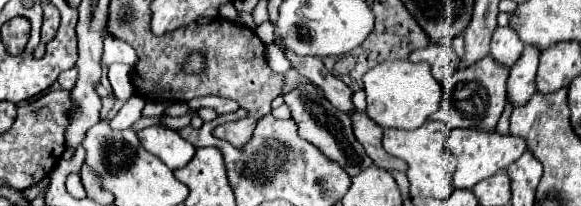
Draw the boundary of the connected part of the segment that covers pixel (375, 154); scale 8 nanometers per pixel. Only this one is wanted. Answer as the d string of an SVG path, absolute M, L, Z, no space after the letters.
M354 110L354 114L350 114L350 118L352 118L352 128L354 128L356 140L364 146L366 154L374 160L376 166L380 166L384 170L402 170L402 172L406 170L406 162L386 154L386 150L382 148L382 128L378 124L374 124L360 110Z

